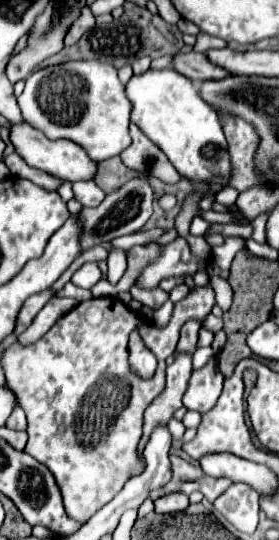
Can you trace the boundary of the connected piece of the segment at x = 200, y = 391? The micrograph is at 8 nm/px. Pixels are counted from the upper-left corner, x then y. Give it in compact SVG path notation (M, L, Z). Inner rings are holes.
M211 360L211 364L207 364L207 368L193 372L193 376L189 380L189 388L183 398L185 408L195 410L199 414L209 412L221 396L221 386L223 386L223 374L219 372L217 362Z

